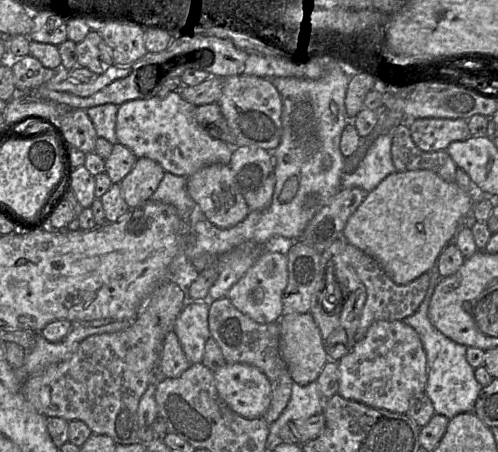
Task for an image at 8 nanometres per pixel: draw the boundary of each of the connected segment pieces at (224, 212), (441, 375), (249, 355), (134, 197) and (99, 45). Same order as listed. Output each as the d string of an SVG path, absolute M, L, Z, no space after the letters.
M211 164L187 177L187 191L197 204L198 212L220 228L231 228L243 221L250 208L241 194L234 172L228 164Z
M437 261L430 269L429 274L430 284L424 300L417 311L403 319L403 321L418 333L427 356L428 379L425 392L431 399L435 412L451 419L460 413L473 412L482 386L475 378L475 368L466 359L468 347L458 344L445 336L429 319L428 309L431 297L437 284L443 278L439 273Z
M228 297L210 301L209 330L227 363L242 363L260 369L271 384L271 403L262 418L271 425L286 408L292 392L293 379L280 353L279 321L260 324L244 315Z
M147 157L137 158L132 170L120 182L123 197L129 207L139 206L149 200L165 172L158 162Z
M92 29L86 37L76 45L77 65L97 75L103 74L113 64L109 48L100 34Z

